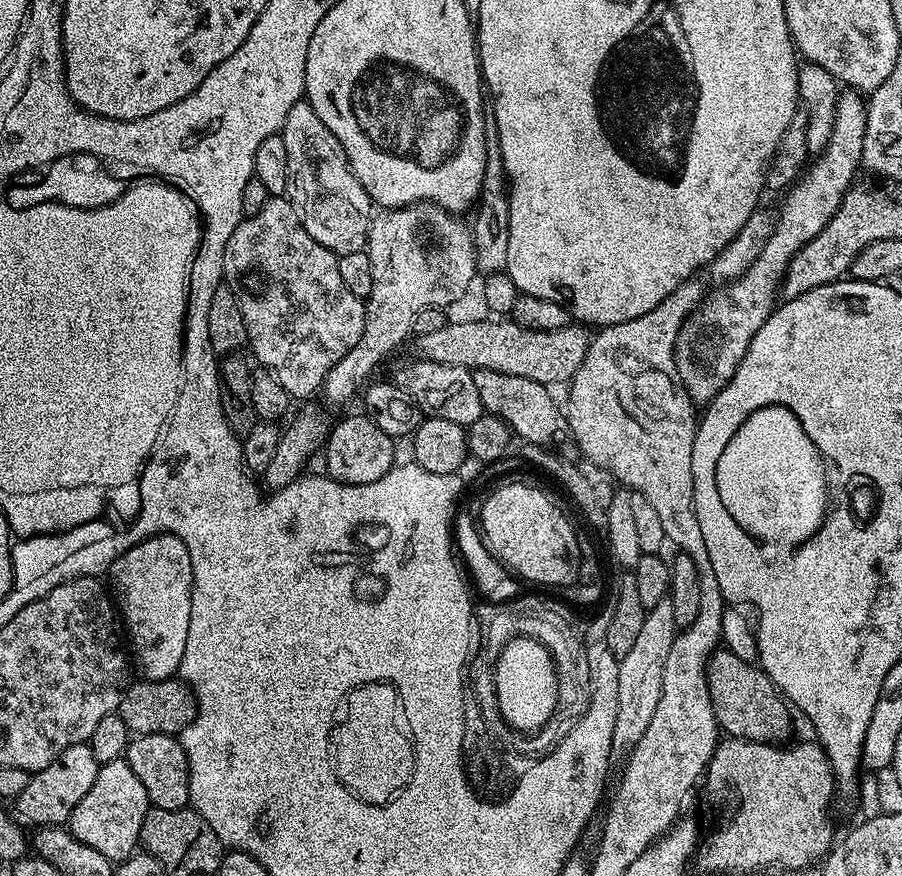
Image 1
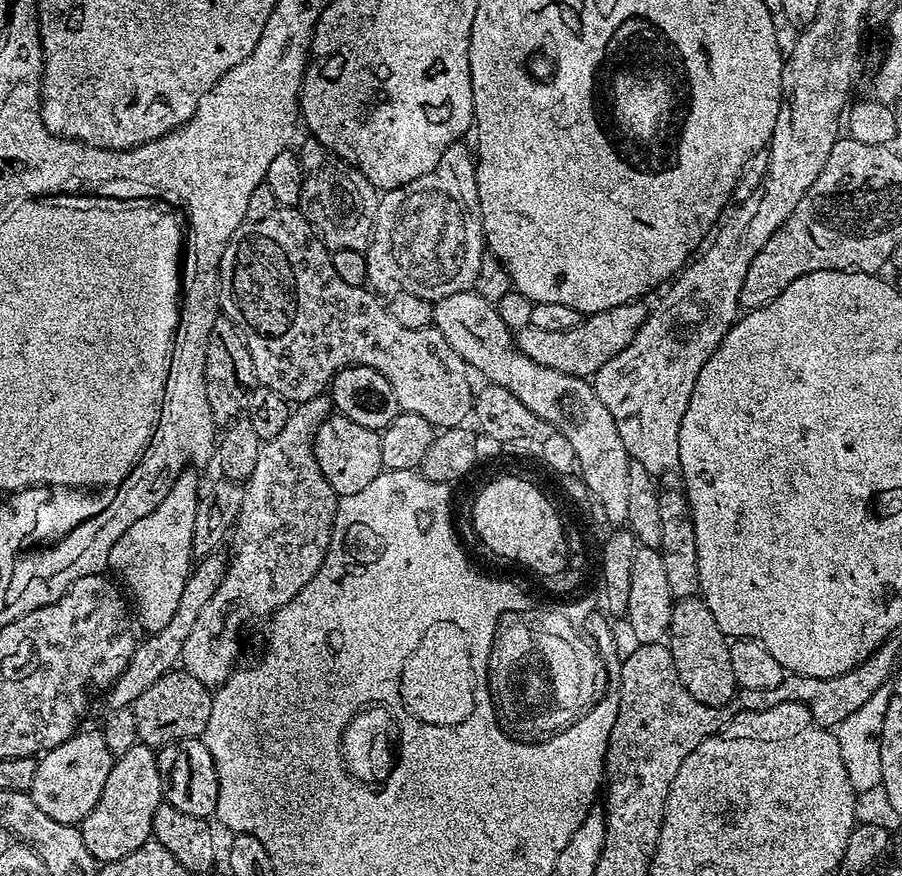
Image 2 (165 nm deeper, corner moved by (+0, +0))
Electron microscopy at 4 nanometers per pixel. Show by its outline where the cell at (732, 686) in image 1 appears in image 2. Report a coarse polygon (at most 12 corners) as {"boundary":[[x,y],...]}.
{"boundary":[[707,601],[673,603],[666,638],[682,686],[722,708],[738,685]]}

